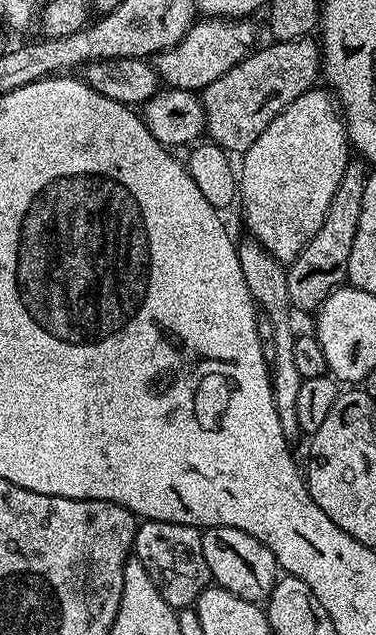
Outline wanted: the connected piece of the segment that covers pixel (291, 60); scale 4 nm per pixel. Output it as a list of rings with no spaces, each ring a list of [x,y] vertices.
[[[308,35],[300,37],[298,41],[276,41],[272,40],[271,45],[256,48],[254,51],[247,54],[244,61],[239,61],[229,71],[225,71],[225,75],[221,75],[221,79],[213,79],[213,83],[209,83],[201,90],[201,100],[203,102],[203,114],[205,115],[205,130],[206,136],[212,142],[219,145],[220,148],[227,151],[231,155],[242,155],[246,153],[249,147],[253,147],[253,143],[257,143],[257,135],[261,135],[261,131],[265,131],[265,127],[269,127],[269,123],[273,123],[273,119],[277,119],[277,115],[281,111],[285,111],[285,107],[289,107],[289,103],[293,103],[293,99],[297,99],[305,91],[316,88],[317,82],[321,77],[321,50],[319,42],[314,36]]]

